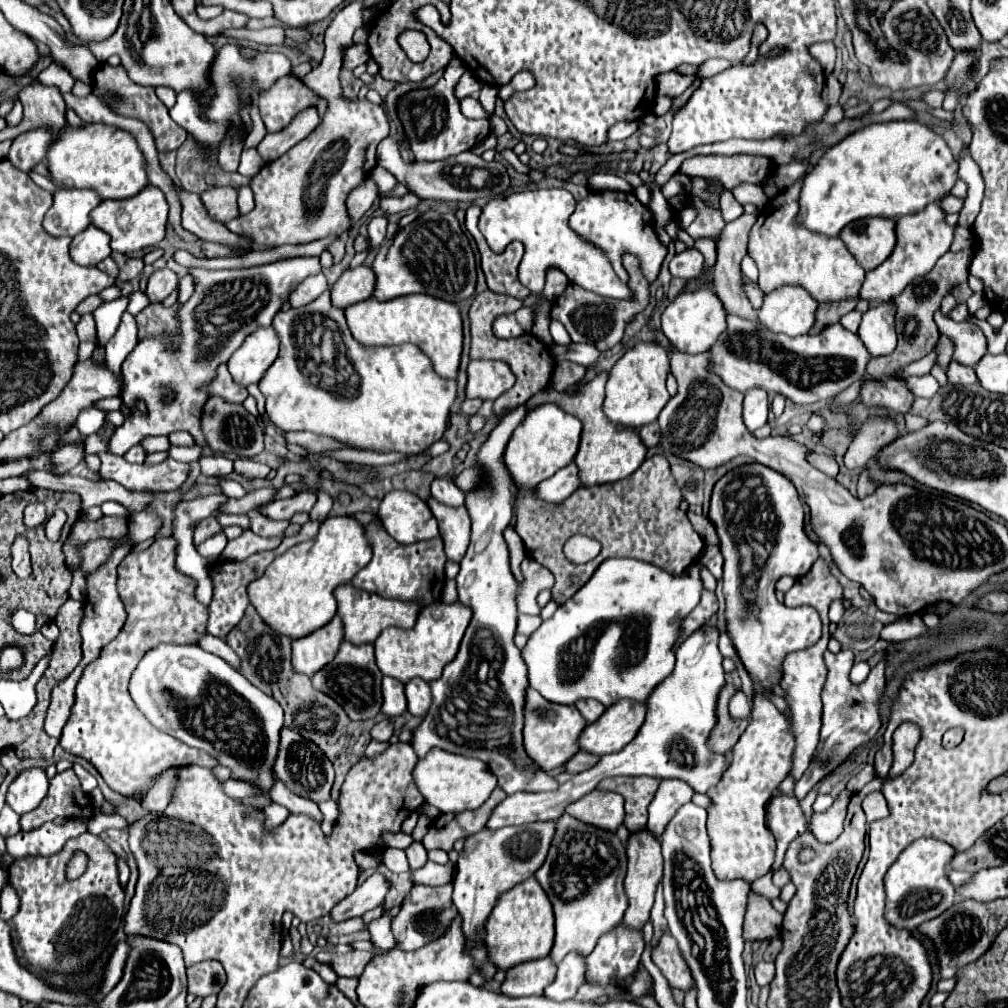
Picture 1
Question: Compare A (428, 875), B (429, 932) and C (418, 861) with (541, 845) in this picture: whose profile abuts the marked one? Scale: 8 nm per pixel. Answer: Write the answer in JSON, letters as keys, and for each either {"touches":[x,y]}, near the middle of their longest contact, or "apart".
{"A":{"touches":[454,872]},"B":{"touches":[452,898]},"C":"apart"}

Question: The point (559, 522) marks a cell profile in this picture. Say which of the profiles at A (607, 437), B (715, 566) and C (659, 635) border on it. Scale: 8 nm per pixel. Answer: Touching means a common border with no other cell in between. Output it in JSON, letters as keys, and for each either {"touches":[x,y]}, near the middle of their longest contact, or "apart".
{"A":{"touches":[617,480]},"B":{"touches":[700,553]},"C":{"touches":[628,557]}}

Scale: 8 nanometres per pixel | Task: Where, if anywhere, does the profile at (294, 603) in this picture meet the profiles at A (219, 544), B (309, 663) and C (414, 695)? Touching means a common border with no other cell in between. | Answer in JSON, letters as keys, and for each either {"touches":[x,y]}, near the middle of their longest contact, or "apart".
{"A":"apart","B":{"touches":[317,628]},"C":"apart"}

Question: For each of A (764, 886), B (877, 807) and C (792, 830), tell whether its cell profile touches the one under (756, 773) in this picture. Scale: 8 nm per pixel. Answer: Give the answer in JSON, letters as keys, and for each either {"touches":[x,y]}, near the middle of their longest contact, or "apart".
{"A":{"touches":[761,876]},"B":"apart","C":{"touches":[771,832]}}

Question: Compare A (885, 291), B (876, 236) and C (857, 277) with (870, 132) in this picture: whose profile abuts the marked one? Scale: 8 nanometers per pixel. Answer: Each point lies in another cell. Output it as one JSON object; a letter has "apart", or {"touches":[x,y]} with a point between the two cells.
{"A":{"touches":[919,210]},"B":{"touches":[865,218]},"C":{"touches":[801,222]}}

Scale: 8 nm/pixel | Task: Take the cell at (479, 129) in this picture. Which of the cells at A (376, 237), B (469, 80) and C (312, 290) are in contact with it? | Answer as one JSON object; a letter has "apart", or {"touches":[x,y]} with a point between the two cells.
{"A":"apart","B":{"touches":[454,91]},"C":"apart"}

